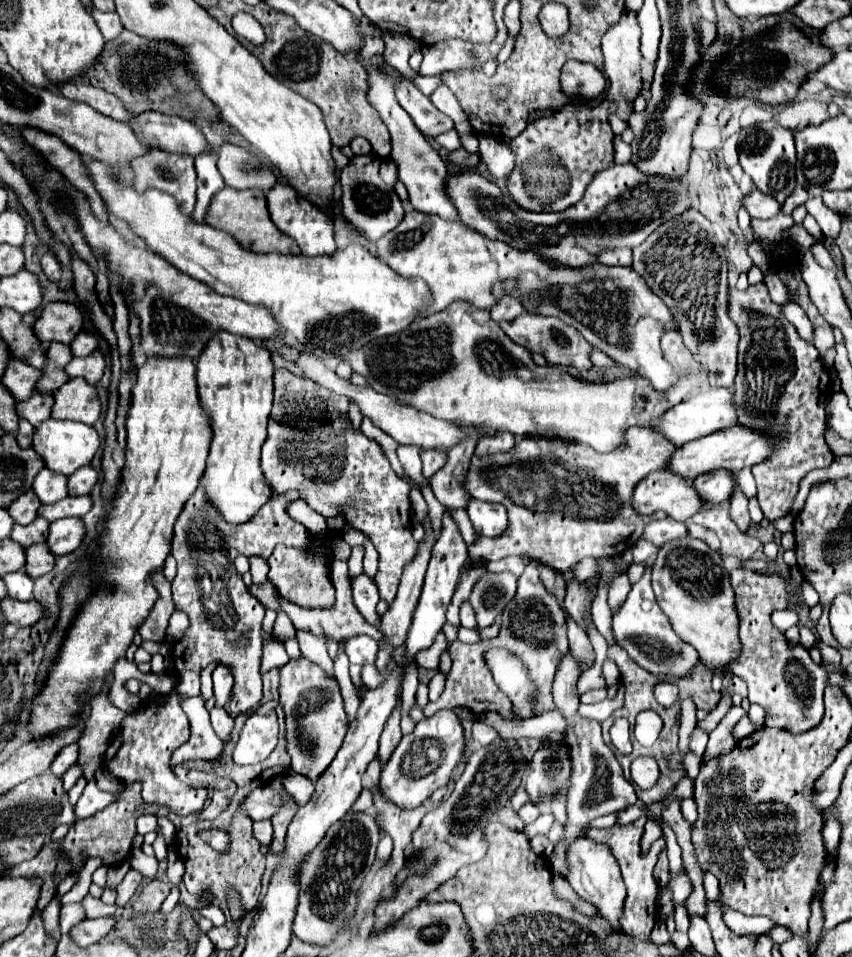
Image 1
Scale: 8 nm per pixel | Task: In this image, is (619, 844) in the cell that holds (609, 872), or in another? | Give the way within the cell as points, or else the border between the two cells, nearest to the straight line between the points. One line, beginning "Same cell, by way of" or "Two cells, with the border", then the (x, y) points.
Two cells, with the border (587, 837), (587, 839), (594, 842), (607, 844), (614, 858), (616, 858), (616, 862), (619, 864), (623, 881), (627, 888), (621, 926)

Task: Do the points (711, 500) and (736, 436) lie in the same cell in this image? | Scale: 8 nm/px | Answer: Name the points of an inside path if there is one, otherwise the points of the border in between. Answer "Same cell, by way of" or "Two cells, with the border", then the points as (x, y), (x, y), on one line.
Two cells, with the border (692, 481), (694, 481), (698, 476), (700, 476), (700, 474), (715, 472), (716, 470), (730, 471), (734, 474)

